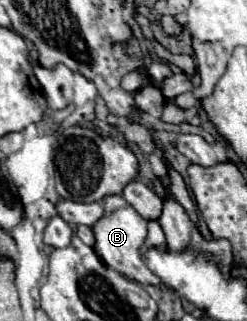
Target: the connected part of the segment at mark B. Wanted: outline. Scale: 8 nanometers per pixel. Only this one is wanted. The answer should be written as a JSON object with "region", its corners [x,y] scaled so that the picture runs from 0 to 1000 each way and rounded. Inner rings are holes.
{"region":[[[433,607],[417,632],[417,676],[377,701],[377,732],[385,732],[385,788],[466,844],[506,857],[514,869],[563,875],[563,882],[603,882],[603,888],[644,888],[652,875],[595,838],[579,801],[571,801],[571,769],[595,732],[595,688],[490,614],[490,607]]]}

